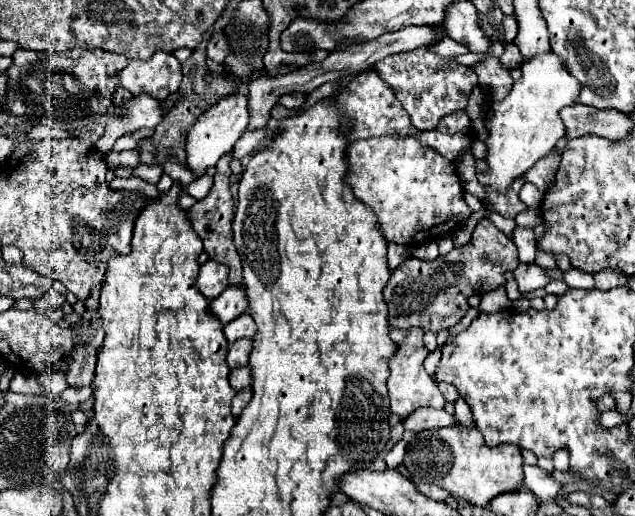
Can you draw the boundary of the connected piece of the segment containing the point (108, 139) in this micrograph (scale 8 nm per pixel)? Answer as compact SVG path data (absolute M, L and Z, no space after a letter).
M141 94L131 98L129 102L123 104L123 112L119 112L119 120L111 120L105 126L103 136L97 142L97 148L107 154L113 150L113 144L125 136L125 134L135 134L141 128L155 128L159 122L163 122L163 112L161 112L161 102Z

